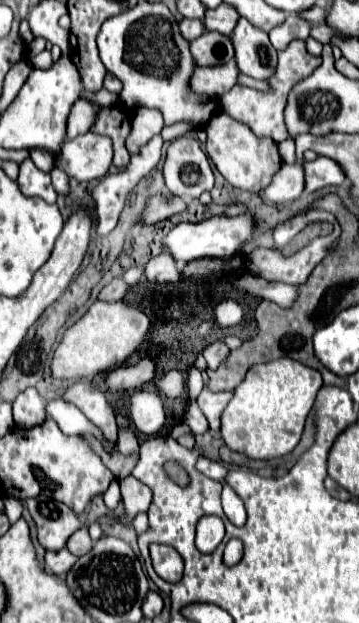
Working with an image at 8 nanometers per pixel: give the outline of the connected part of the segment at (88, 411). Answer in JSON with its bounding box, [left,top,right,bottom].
[63,382,117,442]

